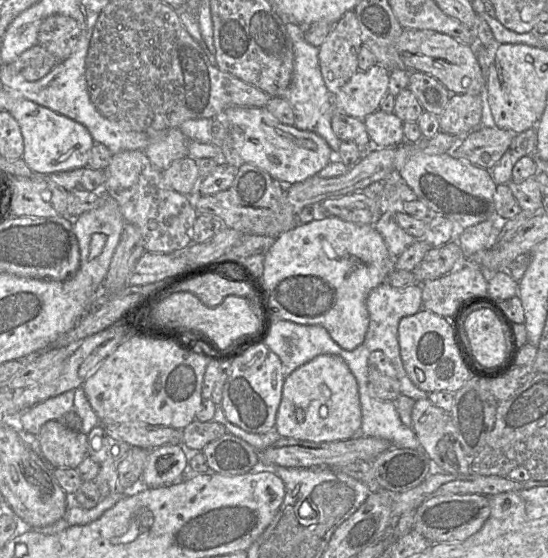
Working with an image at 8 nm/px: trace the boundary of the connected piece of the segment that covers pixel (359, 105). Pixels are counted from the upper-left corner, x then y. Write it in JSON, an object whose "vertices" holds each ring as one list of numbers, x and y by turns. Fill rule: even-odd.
{"vertices":[[376,63,366,71,358,70,333,96,336,110,364,120,379,110,388,93,389,72]]}

